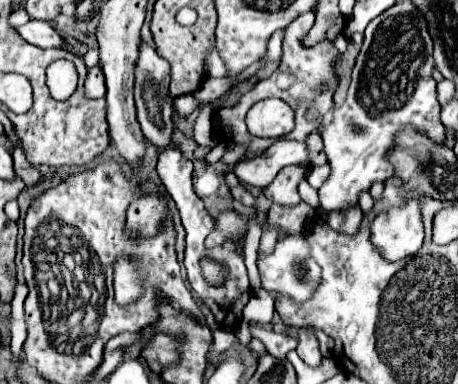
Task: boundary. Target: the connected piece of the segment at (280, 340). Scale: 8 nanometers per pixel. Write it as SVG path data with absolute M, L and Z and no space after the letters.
M251 326L250 331L253 338L260 339L264 343L271 355L282 361L286 360L288 351L297 347L298 344L296 338L286 334L275 333L256 326Z

